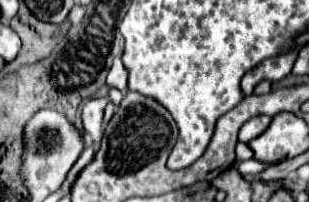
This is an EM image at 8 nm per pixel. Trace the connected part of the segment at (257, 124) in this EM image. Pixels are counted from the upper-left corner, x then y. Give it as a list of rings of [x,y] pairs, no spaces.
[[[255,116],[249,122],[245,122],[239,130],[239,142],[251,142],[253,138],[257,138],[259,134],[263,134],[267,130],[267,126],[271,124],[269,116]]]

